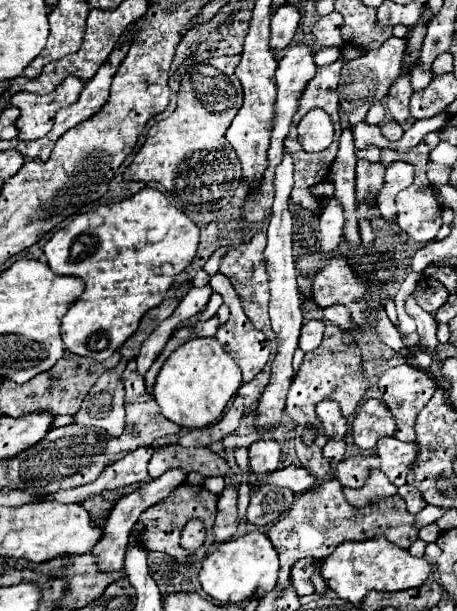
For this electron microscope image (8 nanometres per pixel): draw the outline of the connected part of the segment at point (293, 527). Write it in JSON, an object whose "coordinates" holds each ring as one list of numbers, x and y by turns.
{"coordinates":[[335,478,327,480,319,488,311,488,295,498,293,508,287,510,271,528,269,540,273,542,275,550,279,552,279,580,277,584,287,584,289,570,295,560,305,556,325,558,329,556,339,544,343,542,363,542,375,536,385,536,389,542,397,544,399,548,409,548,411,542,417,538,417,530,413,528,413,516,405,510,405,502,399,494,381,498,365,508,353,508,341,494,341,486]]}

